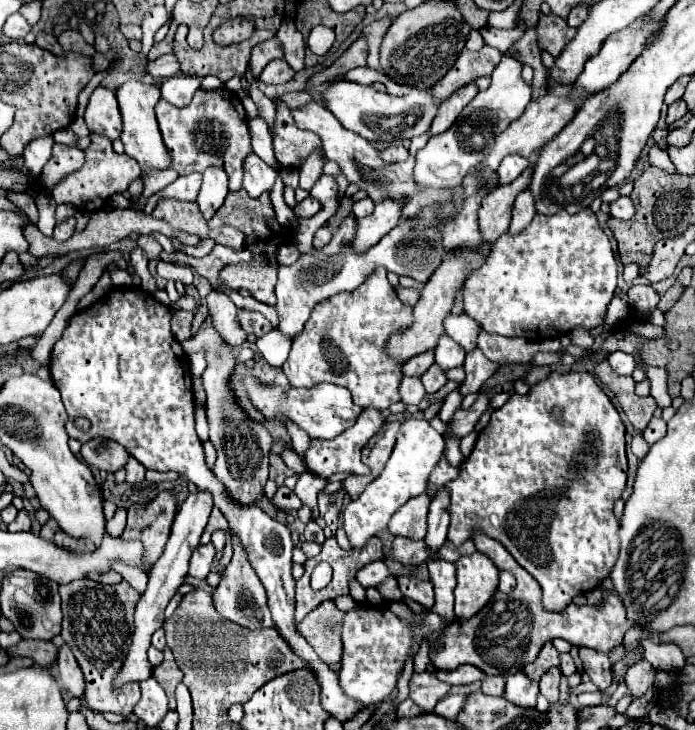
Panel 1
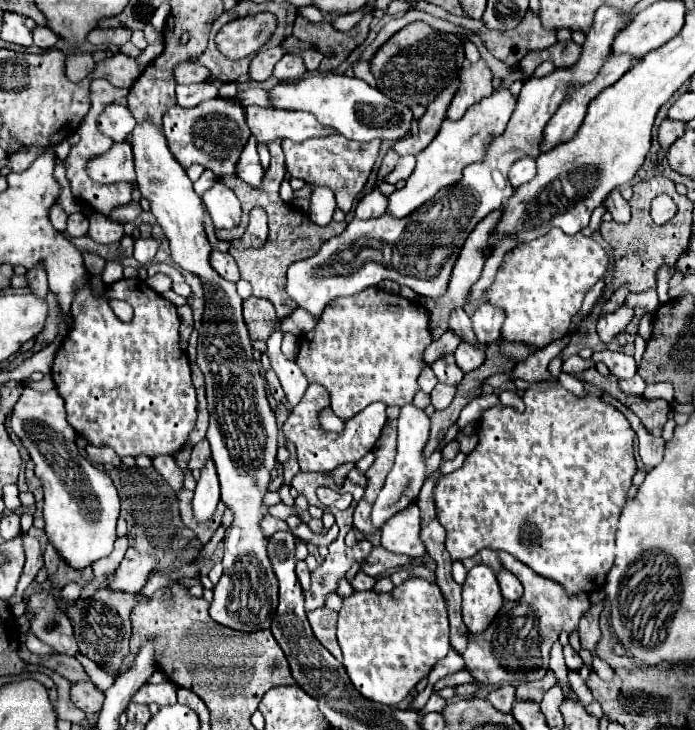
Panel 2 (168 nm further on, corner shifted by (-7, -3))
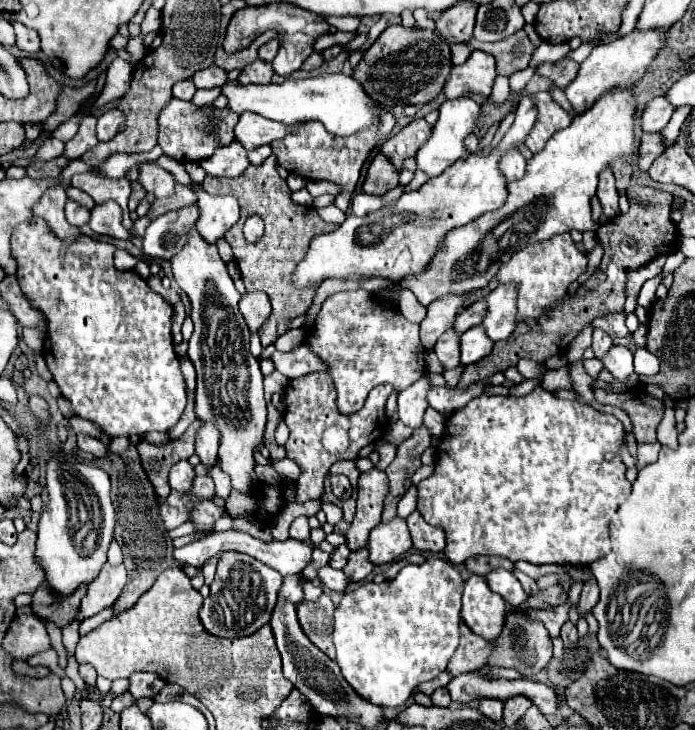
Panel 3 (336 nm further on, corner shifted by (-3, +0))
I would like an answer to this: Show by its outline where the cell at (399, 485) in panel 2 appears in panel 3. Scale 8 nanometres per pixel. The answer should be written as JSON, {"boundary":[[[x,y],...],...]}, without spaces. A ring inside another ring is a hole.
{"boundary":[[[426,374],[426,376],[422,376],[422,380],[416,380],[410,388],[406,388],[398,394],[398,414],[406,426],[410,426],[414,430],[422,426],[424,410],[428,408],[426,394],[430,388],[432,388],[432,382]]]}

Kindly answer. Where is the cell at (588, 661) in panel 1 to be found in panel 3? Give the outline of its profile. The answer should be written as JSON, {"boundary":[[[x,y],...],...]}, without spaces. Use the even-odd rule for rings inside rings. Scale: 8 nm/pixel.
{"boundary":[[[594,576],[590,580],[586,580],[584,584],[584,590],[582,590],[582,596],[580,596],[580,602],[578,602],[578,610],[580,610],[580,616],[586,614],[586,610],[594,608],[596,602],[598,602],[598,584],[594,580]]]}

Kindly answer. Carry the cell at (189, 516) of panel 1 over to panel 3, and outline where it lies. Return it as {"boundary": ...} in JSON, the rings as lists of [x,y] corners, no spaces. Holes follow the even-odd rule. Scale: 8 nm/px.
{"boundary":[[[202,422],[196,432],[196,454],[200,456],[200,460],[212,466],[218,458],[218,444],[218,428],[214,428],[214,424],[210,422]]]}

